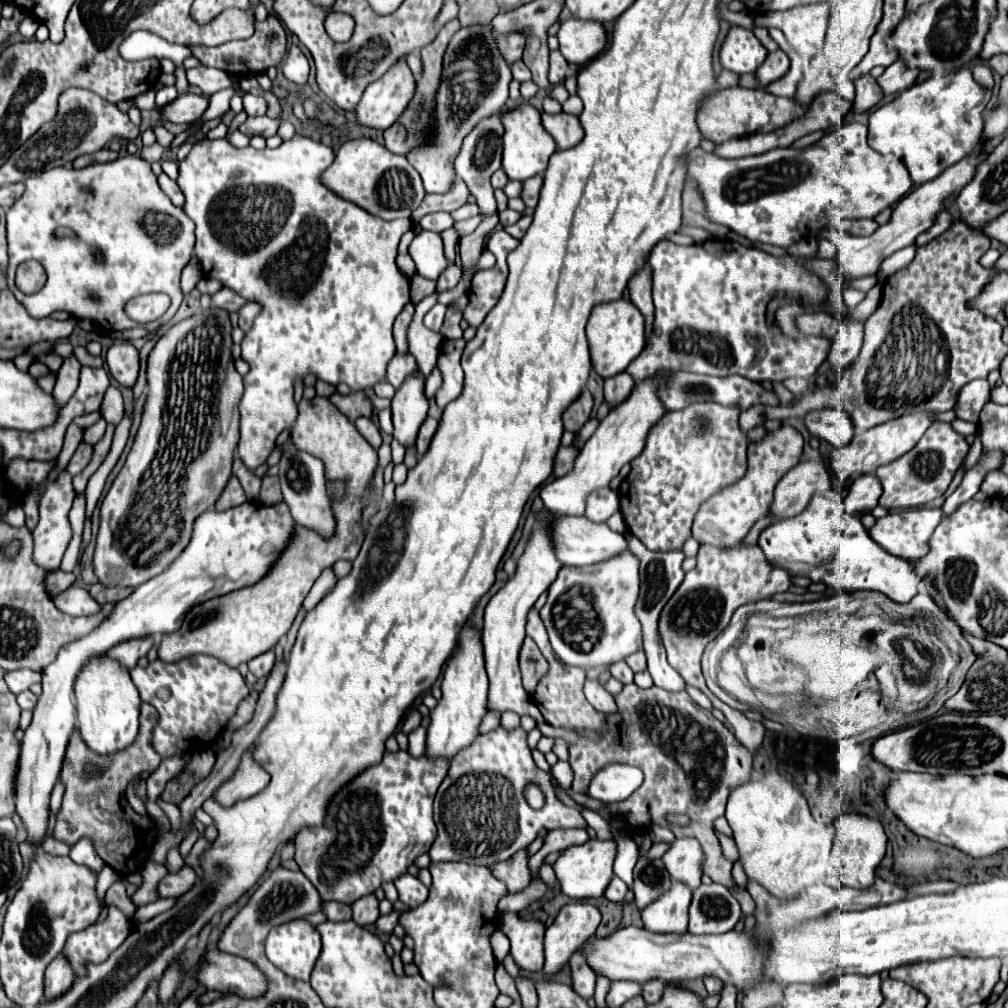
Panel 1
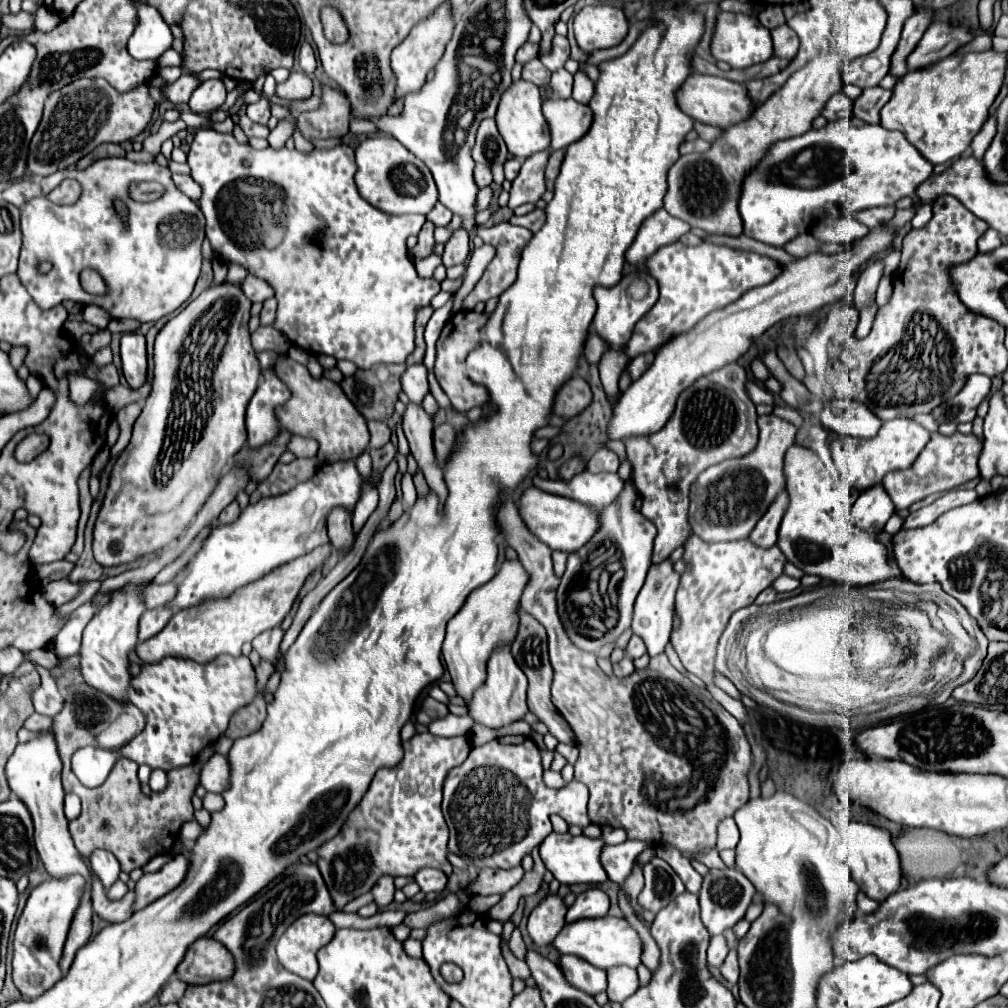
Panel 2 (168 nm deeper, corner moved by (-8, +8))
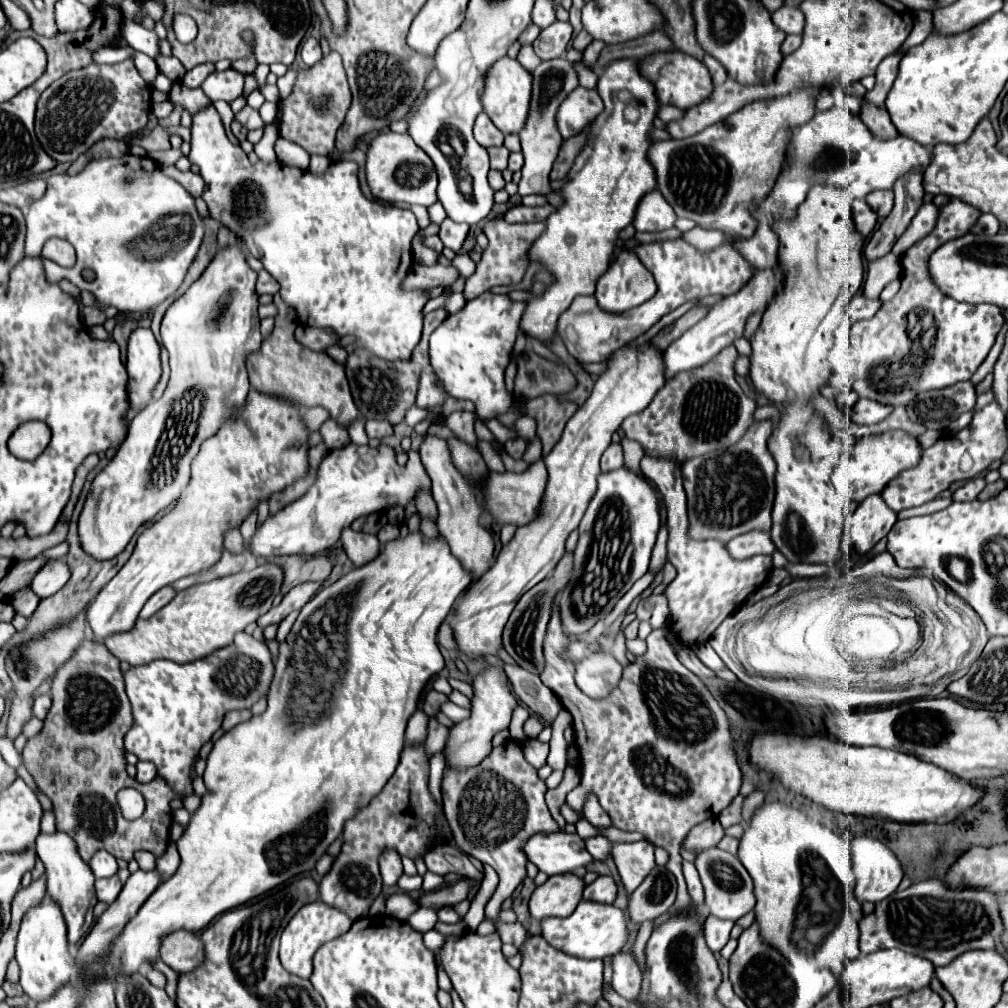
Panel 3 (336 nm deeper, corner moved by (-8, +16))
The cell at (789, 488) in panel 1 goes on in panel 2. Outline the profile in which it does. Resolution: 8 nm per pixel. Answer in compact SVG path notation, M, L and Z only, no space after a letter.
M782 492L774 500L774 504L768 508L768 512L762 516L762 520L756 524L752 534L748 536L748 540L752 540L752 544L762 546L762 548L772 548L776 544L780 518L782 518L782 514L786 510L786 504L788 504L788 496L786 496L786 492Z

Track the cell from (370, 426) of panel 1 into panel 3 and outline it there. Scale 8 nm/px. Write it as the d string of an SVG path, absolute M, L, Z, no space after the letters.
M366 420L366 434L368 438L384 438L392 434L392 424L386 420Z

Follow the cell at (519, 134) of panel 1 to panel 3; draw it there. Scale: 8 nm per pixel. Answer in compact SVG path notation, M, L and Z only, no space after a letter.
M504 58L498 60L492 72L488 72L486 88L484 88L484 112L492 118L498 130L504 134L518 134L528 120L530 112L530 98L532 98L532 74L520 66L518 60Z

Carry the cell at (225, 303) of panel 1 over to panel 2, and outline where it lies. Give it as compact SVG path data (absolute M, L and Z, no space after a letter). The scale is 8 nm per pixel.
M248 274L248 278L240 286L242 286L246 298L250 298L252 302L264 302L274 296L274 288L268 282L264 282L252 274Z

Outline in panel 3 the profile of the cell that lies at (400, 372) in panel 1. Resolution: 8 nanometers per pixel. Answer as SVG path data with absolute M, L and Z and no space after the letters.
M424 370L420 374L420 380L418 380L418 396L416 396L416 404L420 408L428 408L428 406L436 406L436 404L442 404L444 402L444 394L442 390L438 388L436 384L436 376L432 374L432 370Z

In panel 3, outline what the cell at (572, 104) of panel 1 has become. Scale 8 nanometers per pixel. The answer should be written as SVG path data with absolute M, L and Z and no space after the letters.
M582 68L582 70L578 72L578 84L580 84L580 86L592 90L592 88L596 88L596 82L598 82L598 74L596 74L594 70Z

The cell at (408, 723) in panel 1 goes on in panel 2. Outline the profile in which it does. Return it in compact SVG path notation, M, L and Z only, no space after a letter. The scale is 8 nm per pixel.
M428 696L428 698L422 702L422 708L420 708L416 720L418 720L420 724L430 724L432 720L444 718L446 714L448 714L448 706L446 706L446 704L440 704L440 702L436 702L434 698Z

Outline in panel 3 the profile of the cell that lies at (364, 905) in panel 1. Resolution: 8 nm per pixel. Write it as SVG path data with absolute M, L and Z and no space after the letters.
M384 852L384 856L380 856L380 874L384 886L396 886L398 878L402 876L402 862L398 852Z

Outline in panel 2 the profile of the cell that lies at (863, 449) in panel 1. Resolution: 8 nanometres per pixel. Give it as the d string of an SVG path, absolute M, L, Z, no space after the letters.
M896 418L890 422L884 422L880 432L874 438L868 438L868 440L836 438L830 444L830 452L832 452L832 460L838 472L842 472L844 478L854 480L852 486L856 490L866 490L880 484L888 472L906 470L910 464L914 464L914 460L924 450L928 440L930 440L930 434L920 424L908 418Z

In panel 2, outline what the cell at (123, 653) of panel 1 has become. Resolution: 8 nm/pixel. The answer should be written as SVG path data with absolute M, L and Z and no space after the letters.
M152 608L152 610L146 610L140 618L140 632L138 632L138 640L144 642L152 636L156 636L156 632L160 632L168 620L172 618L174 612L168 612L168 608Z

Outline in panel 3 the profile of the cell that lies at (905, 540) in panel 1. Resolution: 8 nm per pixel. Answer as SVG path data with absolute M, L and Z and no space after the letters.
M982 476L972 478L972 480L968 480L966 484L962 484L958 490L954 490L952 500L960 500L960 502L974 500L974 498L982 492L982 488L984 488L984 486L986 486L986 482L984 482L984 478L982 478Z

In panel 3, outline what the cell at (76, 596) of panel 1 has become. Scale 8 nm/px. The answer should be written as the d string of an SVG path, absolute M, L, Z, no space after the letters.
M50 560L50 564L46 564L46 568L42 568L34 576L30 588L40 598L48 598L48 596L56 594L66 582L68 582L68 566L60 560Z

